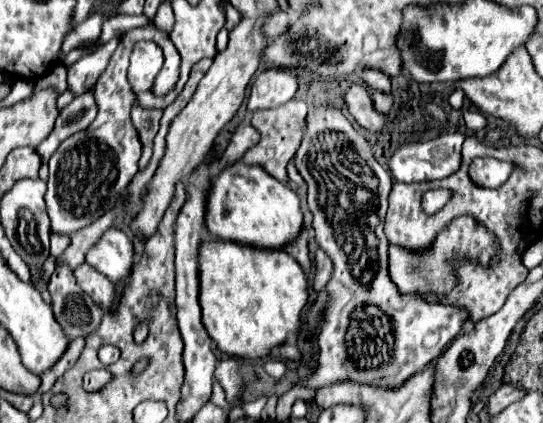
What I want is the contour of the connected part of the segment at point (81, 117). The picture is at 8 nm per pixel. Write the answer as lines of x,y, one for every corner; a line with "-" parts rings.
86,91
84,95
78,95
70,105
66,105
60,111
60,115
56,119
56,125
50,131
50,135
36,149
40,153
40,157
42,157
42,161
48,161
50,155
56,151
56,147
64,139
68,139
70,135
74,135
78,131
88,129
88,125
96,117
96,113
98,113
98,107
96,107
92,91

